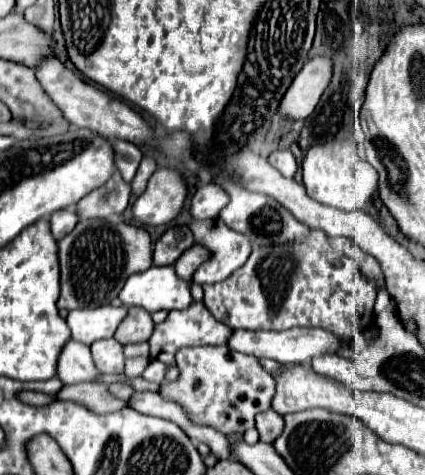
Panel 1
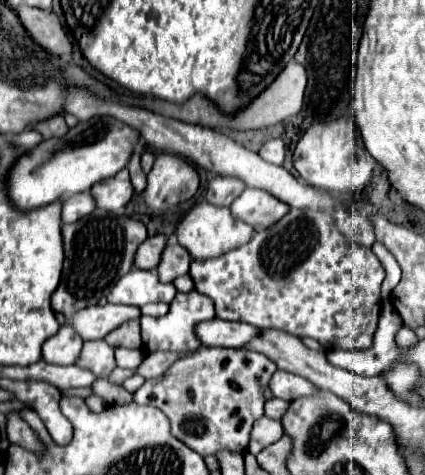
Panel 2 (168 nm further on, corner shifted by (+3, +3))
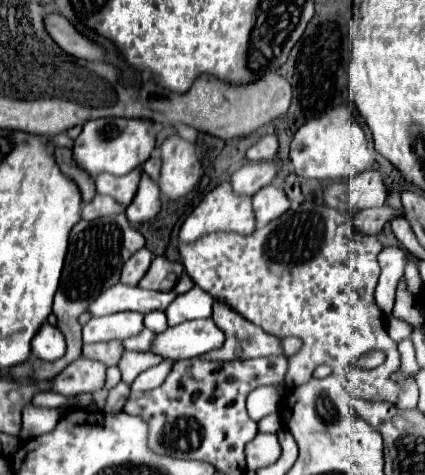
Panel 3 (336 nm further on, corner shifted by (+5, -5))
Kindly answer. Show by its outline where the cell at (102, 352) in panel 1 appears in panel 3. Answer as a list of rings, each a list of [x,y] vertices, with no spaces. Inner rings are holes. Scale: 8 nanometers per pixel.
[[[80,356],[52,380],[52,392],[64,396],[96,392],[104,388],[104,378],[106,378],[106,366],[102,362]]]

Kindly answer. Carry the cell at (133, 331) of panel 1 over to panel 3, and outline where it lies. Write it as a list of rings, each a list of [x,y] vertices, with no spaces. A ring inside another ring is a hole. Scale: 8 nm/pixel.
[[[118,340],[100,342],[100,344],[86,344],[82,348],[82,356],[88,356],[92,360],[100,360],[106,366],[116,366],[122,352],[124,352],[124,348],[122,348],[122,344]]]

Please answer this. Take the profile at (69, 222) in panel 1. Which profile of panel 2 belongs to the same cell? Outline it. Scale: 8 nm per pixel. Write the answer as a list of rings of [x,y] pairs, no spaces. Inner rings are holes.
[[[90,192],[62,198],[62,222],[72,224],[72,222],[88,216],[94,208],[96,208],[96,204],[94,204],[94,198],[90,196]]]

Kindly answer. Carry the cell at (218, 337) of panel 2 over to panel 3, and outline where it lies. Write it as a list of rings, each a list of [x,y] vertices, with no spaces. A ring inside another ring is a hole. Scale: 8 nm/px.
[[[192,320],[178,324],[176,328],[166,328],[156,334],[156,344],[152,344],[152,354],[166,360],[182,360],[202,356],[224,344],[222,330],[208,320]]]

